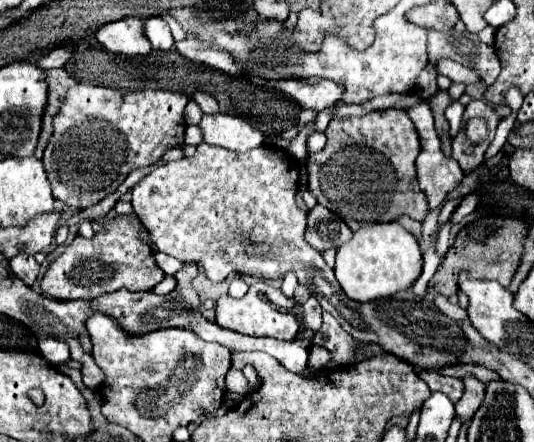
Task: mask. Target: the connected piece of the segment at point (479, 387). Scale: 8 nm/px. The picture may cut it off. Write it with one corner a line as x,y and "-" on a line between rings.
466,376
464,378
464,396
460,398
460,402
456,402
456,418
460,418
462,424
470,424
482,400
484,400
484,384
478,382
474,376

